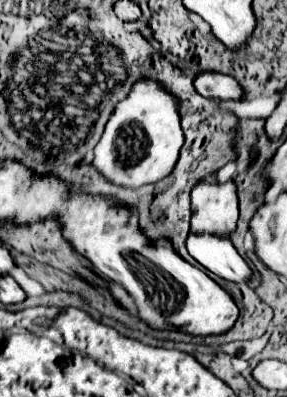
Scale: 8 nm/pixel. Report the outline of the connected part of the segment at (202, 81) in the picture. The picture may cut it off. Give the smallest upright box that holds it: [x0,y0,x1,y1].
[193,72,243,100]

